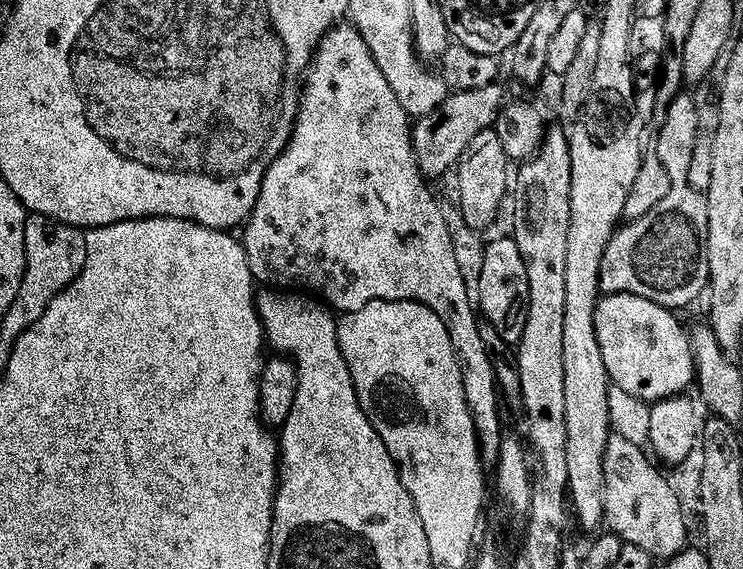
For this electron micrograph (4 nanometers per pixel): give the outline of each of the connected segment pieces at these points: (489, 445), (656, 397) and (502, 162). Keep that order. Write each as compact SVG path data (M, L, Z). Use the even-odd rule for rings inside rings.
M341 22L337 24L325 36L320 47L316 49L312 67L309 68L302 85L300 113L296 119L292 137L287 146L284 147L283 154L268 167L258 202L243 229L243 232L245 232L244 236L242 235L242 243L248 255L253 281L257 285L267 286L272 290L299 290L301 293L311 294L337 313L357 312L362 310L362 306L366 306L370 302L379 302L379 300L412 300L415 304L425 304L427 308L434 310L434 314L438 314L438 318L442 318L442 322L446 326L448 336L452 340L456 357L460 363L464 397L468 403L467 408L474 418L476 441L480 444L480 455L483 463L494 466L498 462L500 447L506 438L504 424L500 421L502 397L496 383L494 362L490 362L490 358L486 354L486 345L478 335L478 312L474 307L474 296L473 293L472 296L468 293L468 284L464 281L463 274L460 273L460 260L456 257L455 250L452 249L452 236L448 233L448 220L444 217L439 202L432 197L432 192L428 189L429 181L421 172L416 161L416 155L412 149L412 129L413 125L410 123L406 110L402 110L398 98L394 98L394 92L390 90L390 84L386 82L386 76L382 74L382 70L378 70L378 62L374 62L374 54L370 54L370 46L366 46L362 34L358 34L358 30L353 28L351 23Z
M620 293L605 295L601 299L595 310L595 333L598 335L599 349L602 351L609 381L613 385L636 399L653 404L672 396L683 395L688 390L687 387L695 383L691 337L675 316L677 315L671 309L660 307L657 303L636 295Z
M494 130L478 134L470 146L466 146L466 154L462 154L460 163L454 169L456 176L456 192L460 195L460 212L464 215L464 224L476 232L484 232L496 220L504 199L510 196L510 161L506 150L502 150L502 138Z

